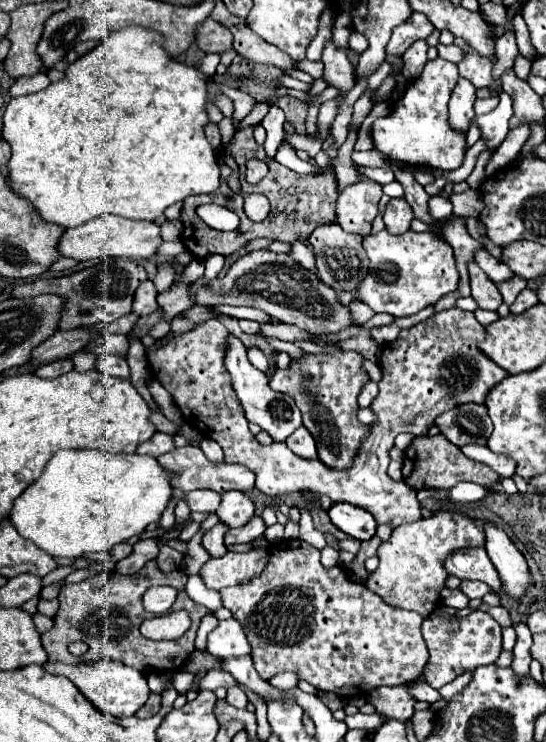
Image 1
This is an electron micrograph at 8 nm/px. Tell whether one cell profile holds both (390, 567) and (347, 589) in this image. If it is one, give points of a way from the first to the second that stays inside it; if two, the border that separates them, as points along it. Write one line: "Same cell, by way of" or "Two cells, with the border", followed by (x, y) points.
Two cells, with the border (365, 583), (371, 592), (379, 595), (388, 605), (398, 609), (415, 611), (424, 618)

